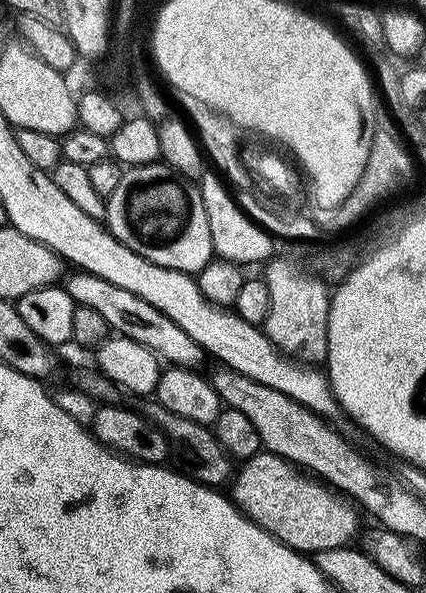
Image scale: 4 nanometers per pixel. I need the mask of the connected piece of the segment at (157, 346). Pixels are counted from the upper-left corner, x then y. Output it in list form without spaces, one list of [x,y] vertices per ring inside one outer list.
[[[83,272],[72,273],[76,274],[70,275],[71,273],[69,273],[63,279],[64,290],[75,300],[77,306],[94,308],[94,312],[98,312],[98,316],[102,316],[102,320],[106,320],[109,331],[150,348],[155,352],[157,358],[165,363],[189,368],[199,367],[200,358],[202,359],[199,344],[190,336],[186,336],[186,332],[182,332],[182,328],[178,328],[178,324],[174,324],[174,320],[170,320],[170,316],[158,312],[158,308],[154,308],[154,304],[146,304],[146,300],[142,300],[142,296],[134,296],[134,292],[126,292],[126,288],[118,288],[114,284],[110,284],[110,280],[102,280],[102,276]]]

